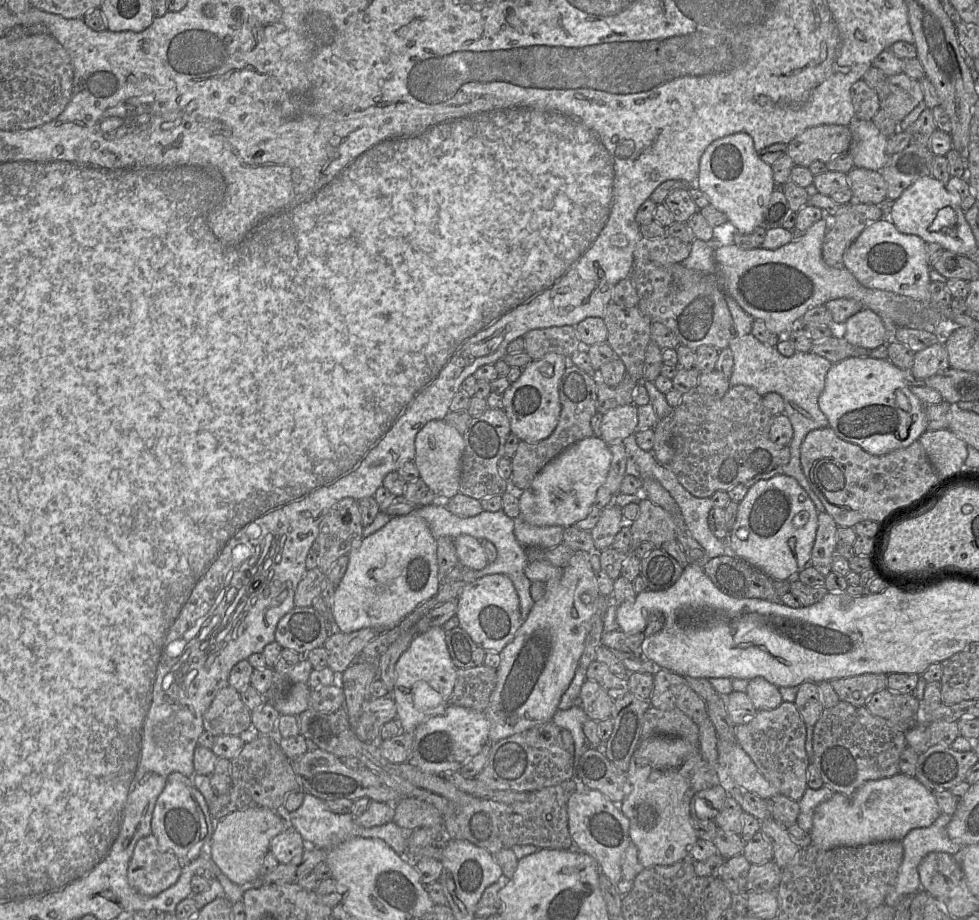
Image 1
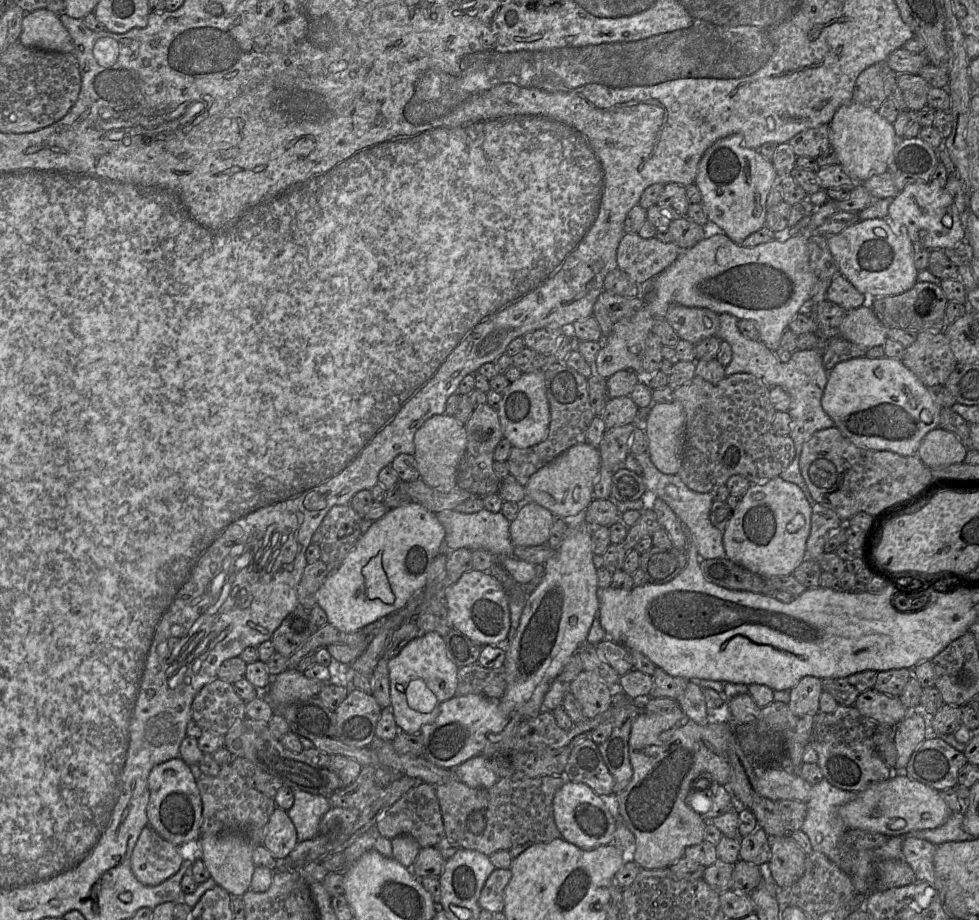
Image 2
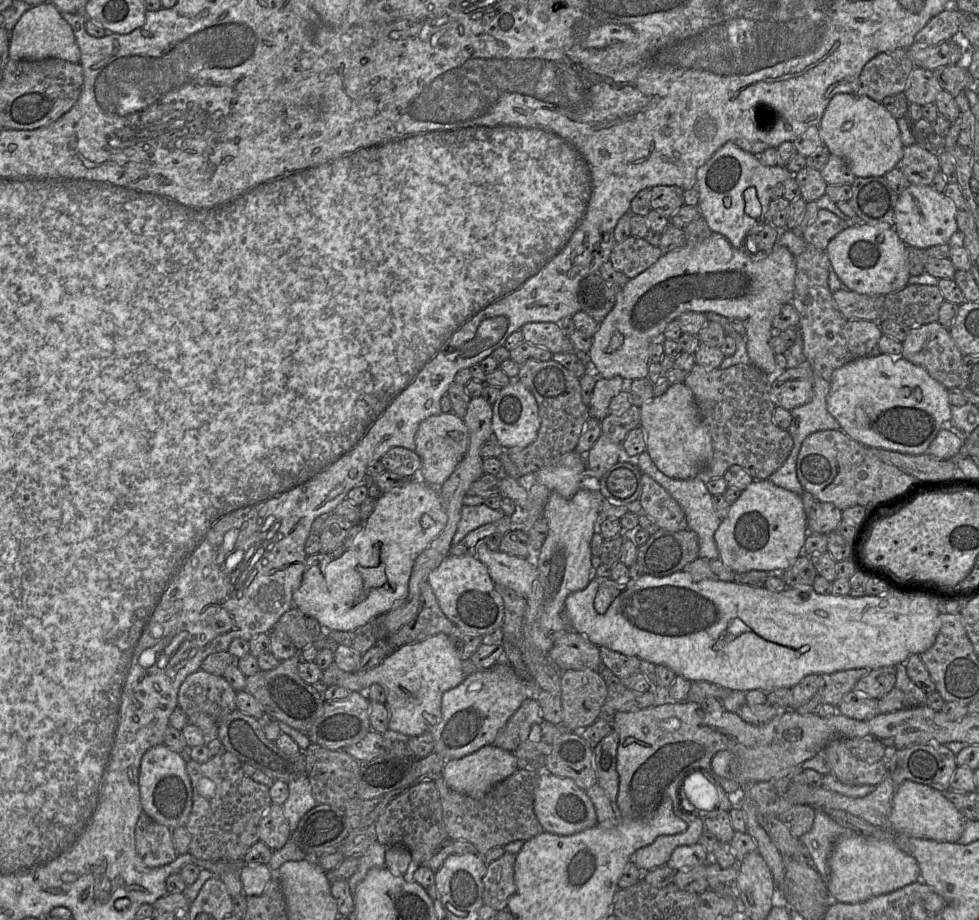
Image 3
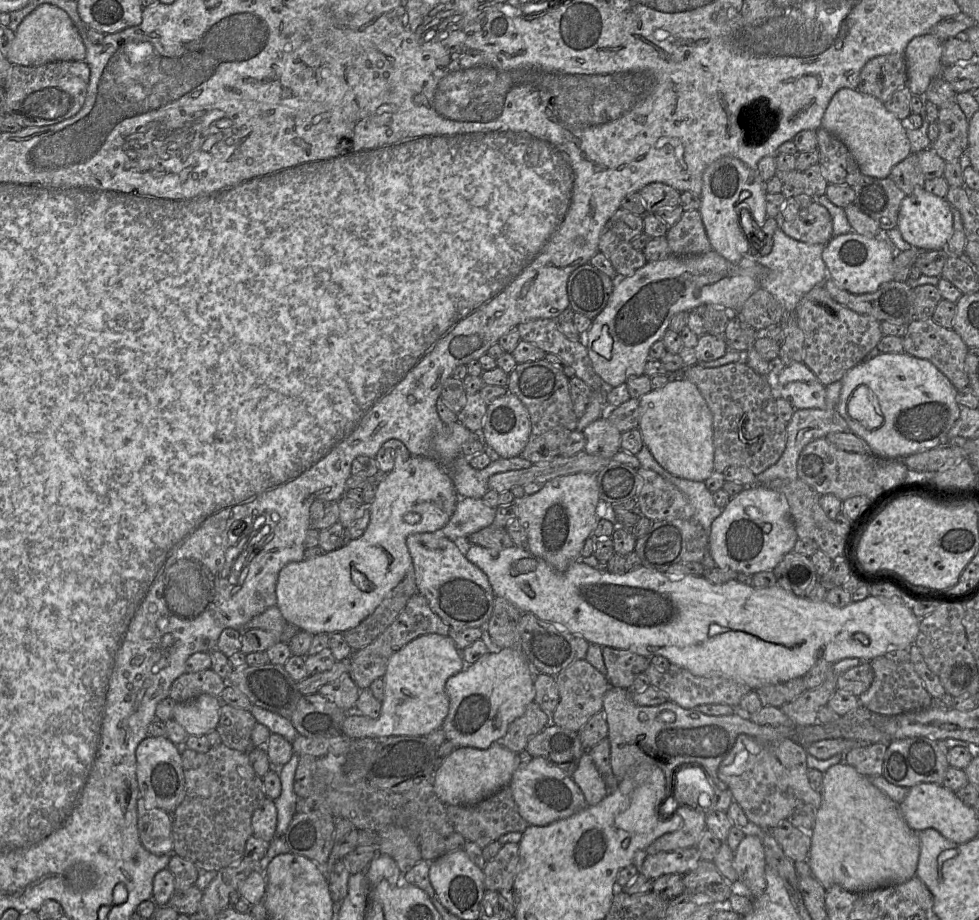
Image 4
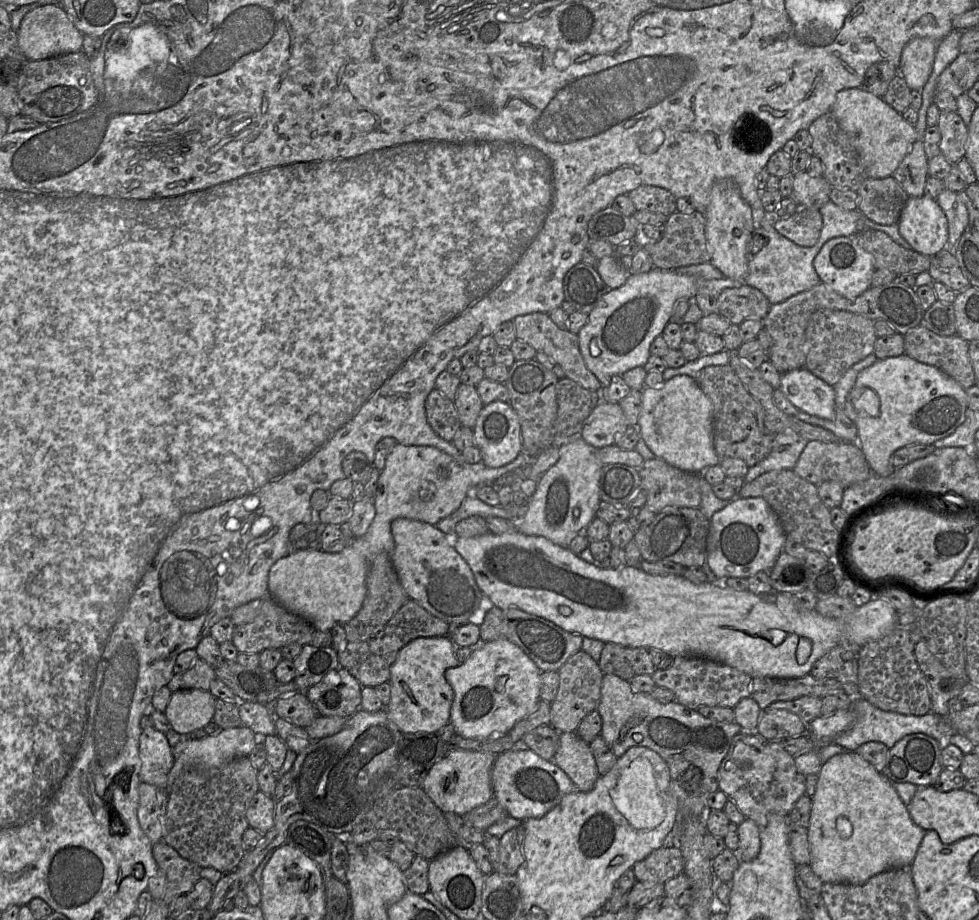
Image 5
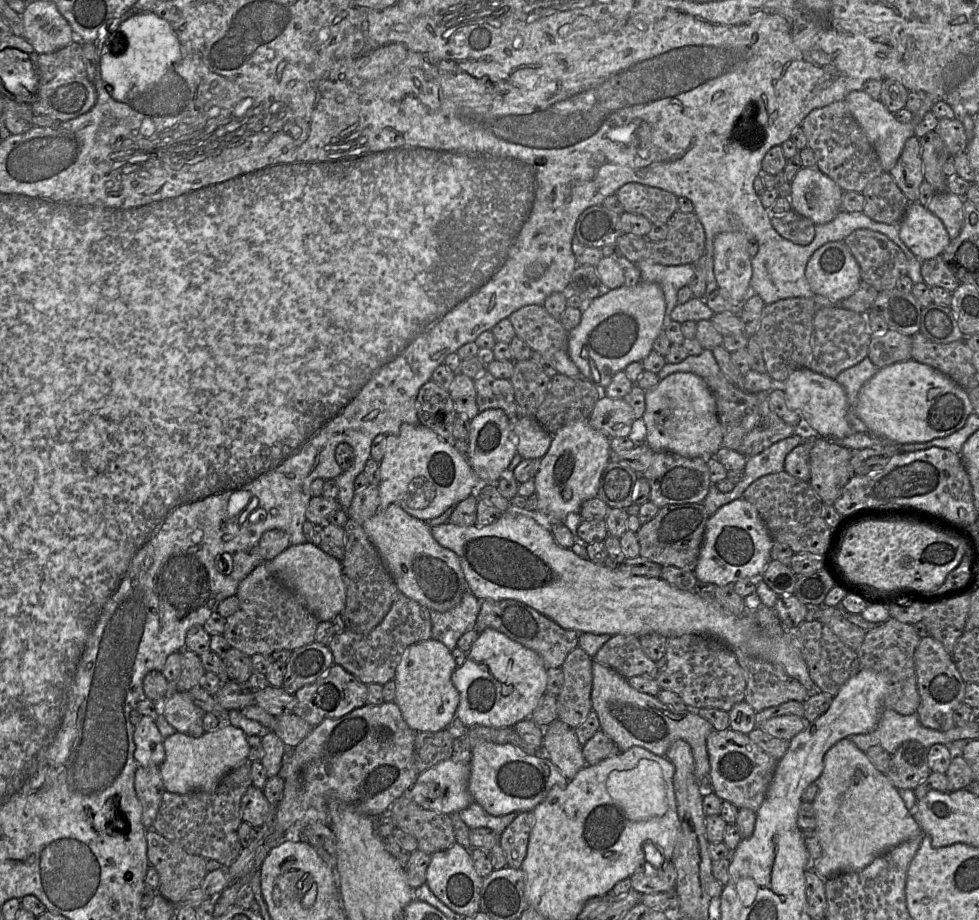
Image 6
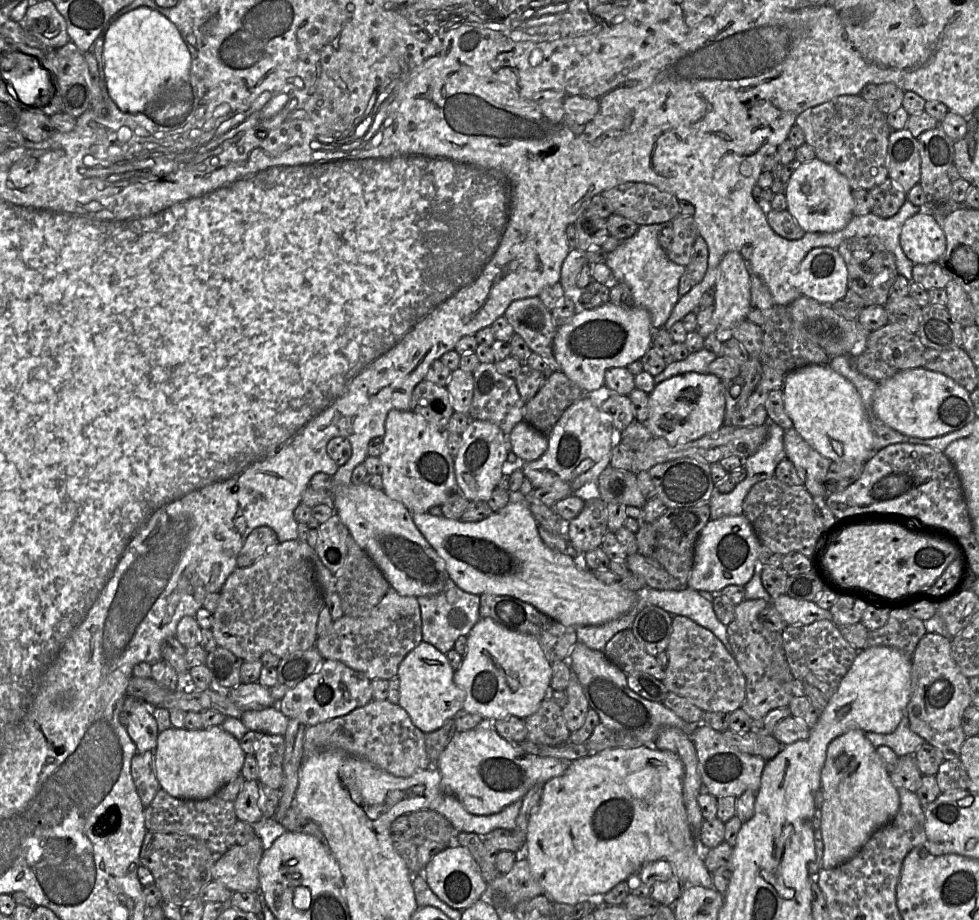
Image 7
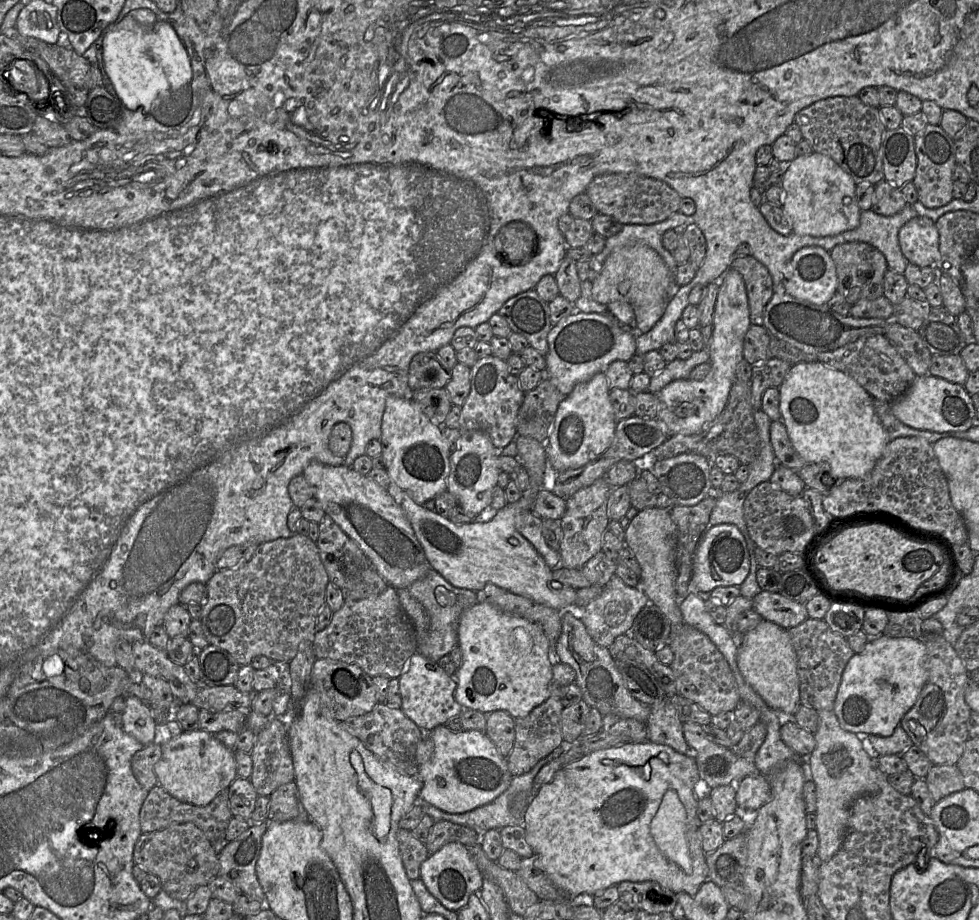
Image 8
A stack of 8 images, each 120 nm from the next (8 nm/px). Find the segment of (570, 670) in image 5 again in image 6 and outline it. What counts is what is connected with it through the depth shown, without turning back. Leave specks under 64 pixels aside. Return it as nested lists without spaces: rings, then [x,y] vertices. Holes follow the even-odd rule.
[[[577,646],[561,666],[564,683],[557,695],[558,719],[572,729],[582,724],[592,710],[593,661],[592,657]]]

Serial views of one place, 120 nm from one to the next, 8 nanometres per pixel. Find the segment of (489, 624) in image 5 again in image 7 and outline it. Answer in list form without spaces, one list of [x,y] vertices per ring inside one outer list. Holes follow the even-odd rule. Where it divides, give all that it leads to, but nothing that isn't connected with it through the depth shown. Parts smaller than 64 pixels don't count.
[[[481,594],[479,615],[481,618],[493,619],[496,624],[507,630],[535,636],[551,664],[553,662],[568,662],[571,650],[578,641],[576,627],[565,626],[543,614],[531,604],[513,596]]]

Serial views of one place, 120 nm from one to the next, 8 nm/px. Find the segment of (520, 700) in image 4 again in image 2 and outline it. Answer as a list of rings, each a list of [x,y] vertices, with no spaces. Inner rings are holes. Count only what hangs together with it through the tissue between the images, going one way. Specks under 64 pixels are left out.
[[[478,694],[454,696],[441,704],[434,722],[422,727],[423,756],[439,767],[454,770],[463,762],[481,754],[488,741],[499,734],[508,721],[509,717],[501,709],[499,700]]]

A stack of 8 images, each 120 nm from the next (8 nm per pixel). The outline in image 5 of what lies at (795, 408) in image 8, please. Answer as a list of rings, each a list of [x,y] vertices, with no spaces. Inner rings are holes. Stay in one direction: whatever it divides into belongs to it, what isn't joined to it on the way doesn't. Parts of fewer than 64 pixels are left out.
[[[805,367],[781,374],[779,389],[799,411],[834,421],[834,388]]]

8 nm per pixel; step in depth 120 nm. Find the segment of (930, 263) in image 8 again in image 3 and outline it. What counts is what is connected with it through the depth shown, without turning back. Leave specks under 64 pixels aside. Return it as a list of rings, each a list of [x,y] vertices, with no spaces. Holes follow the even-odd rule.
[[[910,184],[898,195],[894,207],[894,229],[909,247],[927,249],[947,244],[951,236],[958,231],[955,205],[943,192],[937,192],[929,185]]]

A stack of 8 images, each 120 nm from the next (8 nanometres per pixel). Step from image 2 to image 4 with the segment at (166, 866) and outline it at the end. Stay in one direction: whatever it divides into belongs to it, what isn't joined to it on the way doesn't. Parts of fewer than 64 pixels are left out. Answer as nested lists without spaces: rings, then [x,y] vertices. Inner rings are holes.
[[[139,797],[137,823],[140,841],[147,851],[155,855],[174,853],[172,814]]]

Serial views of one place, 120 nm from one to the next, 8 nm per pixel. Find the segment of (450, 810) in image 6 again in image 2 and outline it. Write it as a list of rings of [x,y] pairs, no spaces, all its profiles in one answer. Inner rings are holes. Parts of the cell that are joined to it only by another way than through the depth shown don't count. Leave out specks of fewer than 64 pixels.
[[[482,754],[463,762],[453,770],[456,779],[471,788],[489,788],[494,785],[499,776],[493,769],[491,758]]]

